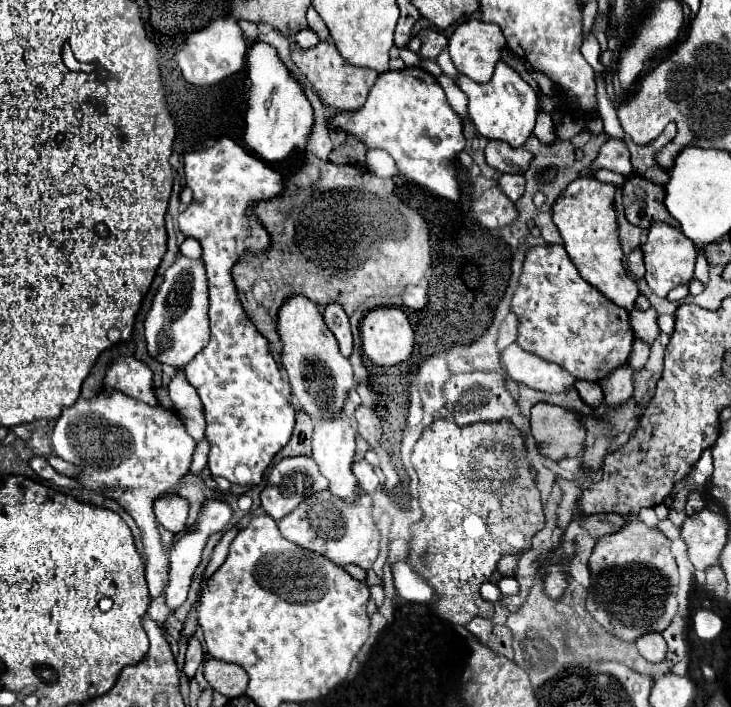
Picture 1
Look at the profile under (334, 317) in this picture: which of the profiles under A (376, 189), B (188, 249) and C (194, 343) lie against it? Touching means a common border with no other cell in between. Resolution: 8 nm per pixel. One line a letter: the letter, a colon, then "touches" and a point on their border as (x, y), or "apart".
A: touches (338, 305)
B: apart
C: apart

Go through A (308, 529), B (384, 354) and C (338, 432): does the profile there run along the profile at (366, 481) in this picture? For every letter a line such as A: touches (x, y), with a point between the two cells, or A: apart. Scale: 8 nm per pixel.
A: touches (365, 492)
B: apart
C: touches (355, 476)

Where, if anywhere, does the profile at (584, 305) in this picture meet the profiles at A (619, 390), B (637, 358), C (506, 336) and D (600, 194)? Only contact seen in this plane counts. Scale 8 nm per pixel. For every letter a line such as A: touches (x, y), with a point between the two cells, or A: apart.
A: touches (613, 371)
B: touches (631, 350)
C: touches (517, 324)
D: touches (590, 283)

